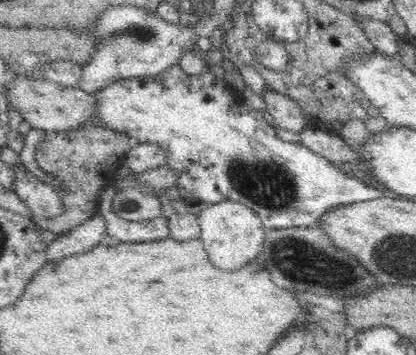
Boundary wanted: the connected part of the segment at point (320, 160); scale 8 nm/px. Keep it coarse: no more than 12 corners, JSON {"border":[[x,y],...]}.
{"border":[[217,72],[119,79],[97,117],[188,205],[319,228],[384,196],[278,138]]}

